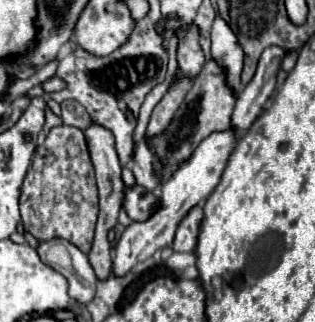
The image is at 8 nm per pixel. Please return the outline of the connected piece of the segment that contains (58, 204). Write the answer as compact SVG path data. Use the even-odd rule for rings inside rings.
M54 127L48 131L46 141L36 147L22 183L20 217L24 229L38 241L62 237L76 245L82 253L90 251L98 217L98 189L84 133L78 127Z

